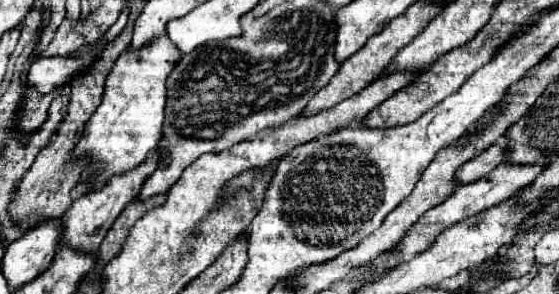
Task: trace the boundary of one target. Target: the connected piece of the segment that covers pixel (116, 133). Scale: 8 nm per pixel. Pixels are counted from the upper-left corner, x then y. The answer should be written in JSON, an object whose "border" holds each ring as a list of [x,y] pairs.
{"border":[[[163,35],[137,51],[121,53],[121,57],[115,61],[105,83],[103,101],[89,119],[83,137],[75,147],[77,157],[89,157],[85,179],[95,177],[95,185],[89,189],[101,189],[109,177],[135,169],[149,155],[149,151],[159,145],[163,137],[161,127],[167,101],[165,81],[179,59],[181,51],[167,35]]]}

